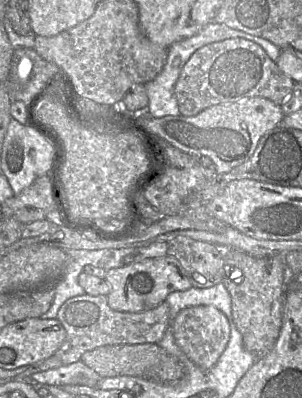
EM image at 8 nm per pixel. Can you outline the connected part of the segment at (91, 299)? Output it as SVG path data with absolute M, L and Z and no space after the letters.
M85 293L65 301L61 305L56 318L61 322L66 331L66 339L53 356L59 358L63 365L70 365L81 360L82 355L86 351L90 351L101 346L144 343L158 344L169 326L169 304L165 300L157 307L146 311L120 312L110 308L107 302L107 296L90 295Z

